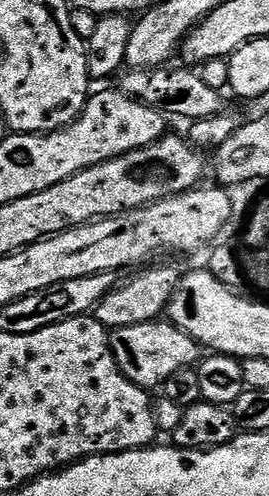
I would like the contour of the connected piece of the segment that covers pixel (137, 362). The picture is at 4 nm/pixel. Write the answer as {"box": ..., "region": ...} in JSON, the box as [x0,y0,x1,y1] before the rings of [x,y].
{"box":[110,321,200,389],"region":[[[169,321],[128,325],[128,329],[110,331],[110,348],[124,377],[147,389],[161,388],[162,383],[172,377],[172,373],[185,367],[194,367],[200,359],[200,344]]]}

